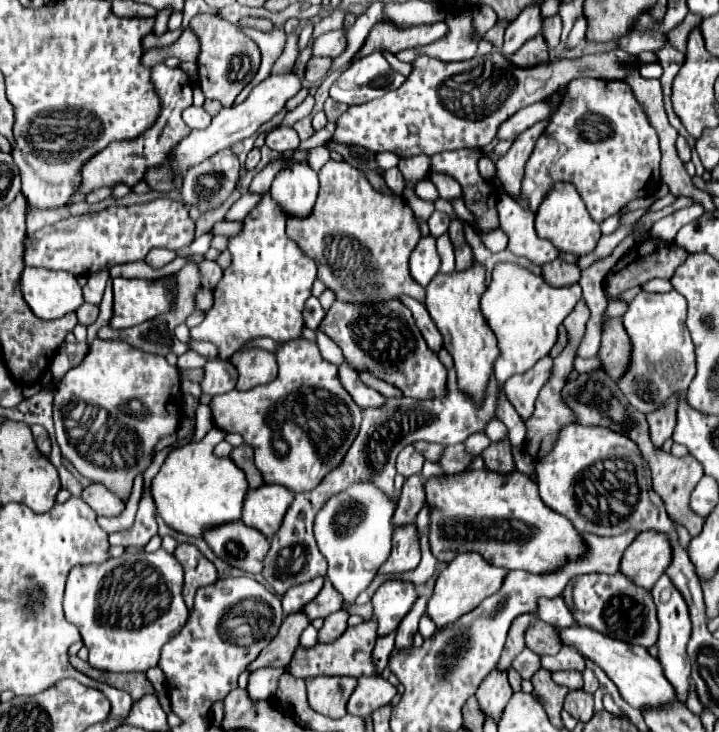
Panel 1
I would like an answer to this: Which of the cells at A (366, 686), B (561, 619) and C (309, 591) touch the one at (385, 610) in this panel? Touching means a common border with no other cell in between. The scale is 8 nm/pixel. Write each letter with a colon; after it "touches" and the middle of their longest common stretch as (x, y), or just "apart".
A: apart
B: apart
C: apart

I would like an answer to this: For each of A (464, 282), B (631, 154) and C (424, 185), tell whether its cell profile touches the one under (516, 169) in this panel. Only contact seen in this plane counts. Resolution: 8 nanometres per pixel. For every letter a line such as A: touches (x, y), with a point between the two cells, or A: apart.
A: apart
B: touches (529, 157)
C: apart

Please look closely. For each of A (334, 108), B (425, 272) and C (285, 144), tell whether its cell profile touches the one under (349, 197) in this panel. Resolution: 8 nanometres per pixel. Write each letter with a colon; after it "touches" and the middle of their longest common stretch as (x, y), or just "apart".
A: apart
B: touches (409, 268)
C: apart

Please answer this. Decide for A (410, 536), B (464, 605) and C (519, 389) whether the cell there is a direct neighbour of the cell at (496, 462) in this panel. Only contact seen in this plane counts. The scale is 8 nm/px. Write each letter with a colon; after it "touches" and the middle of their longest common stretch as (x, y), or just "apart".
A: apart
B: apart
C: apart

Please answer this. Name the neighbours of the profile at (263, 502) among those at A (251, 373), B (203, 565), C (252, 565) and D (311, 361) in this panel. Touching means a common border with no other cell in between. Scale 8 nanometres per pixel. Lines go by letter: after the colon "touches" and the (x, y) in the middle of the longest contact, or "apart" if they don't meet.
A: apart
B: apart
C: touches (255, 529)
D: touches (281, 485)

